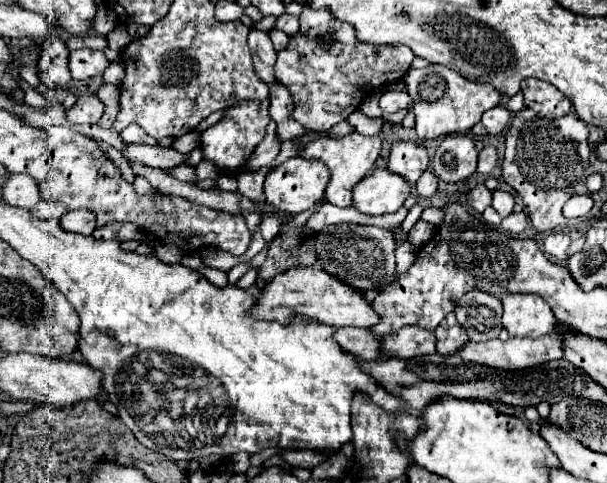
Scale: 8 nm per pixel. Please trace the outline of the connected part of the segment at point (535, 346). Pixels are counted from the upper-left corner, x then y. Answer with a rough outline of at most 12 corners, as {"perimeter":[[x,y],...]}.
{"perimeter":[[558,333],[466,343],[470,363],[520,371],[562,359]]}

